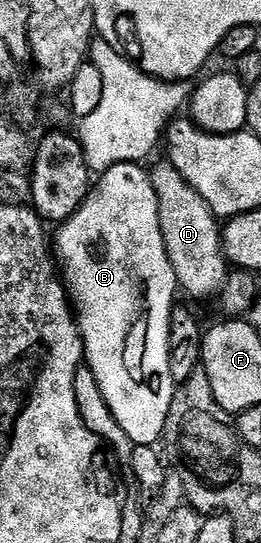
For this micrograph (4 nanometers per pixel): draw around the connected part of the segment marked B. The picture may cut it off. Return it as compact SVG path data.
M122 163L99 174L97 181L100 182L97 185L95 182L89 188L88 198L78 207L76 214L57 228L60 230L57 231L56 237L54 233L54 257L62 270L62 280L68 294L68 300L74 310L76 323L80 327L80 337L84 340L84 361L87 368L94 371L94 379L98 379L98 387L102 387L102 395L106 397L106 403L110 407L114 419L118 419L122 431L126 431L126 435L130 435L133 446L155 446L163 438L164 428L170 415L172 396L176 394L178 388L177 381L170 375L170 315L174 308L172 300L175 299L176 293L178 294L178 286L174 267L170 263L162 239L162 229L158 219L157 195L152 186L149 170L147 168L144 170L144 168L145 166L140 163Z

